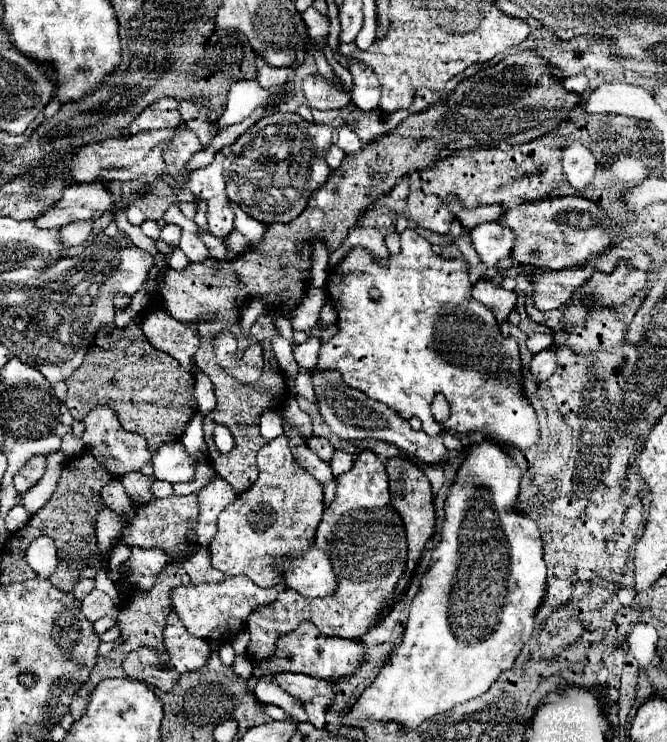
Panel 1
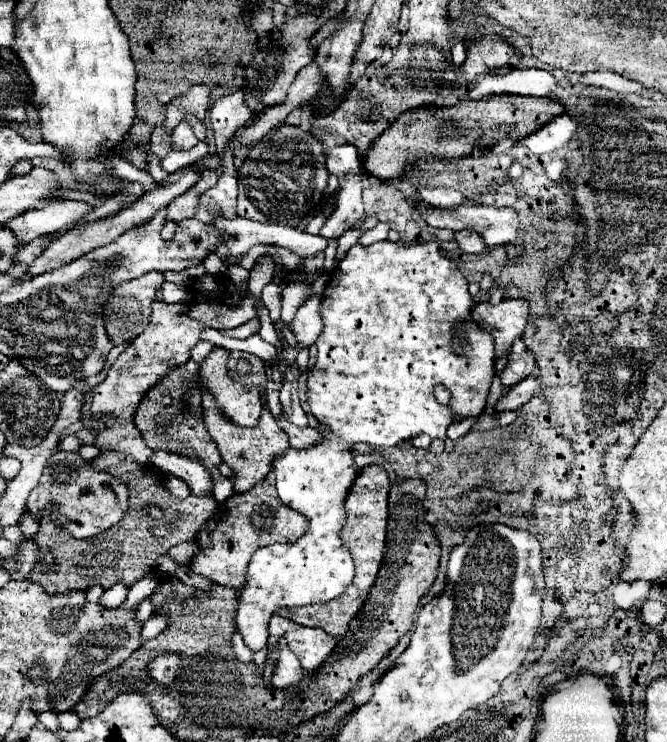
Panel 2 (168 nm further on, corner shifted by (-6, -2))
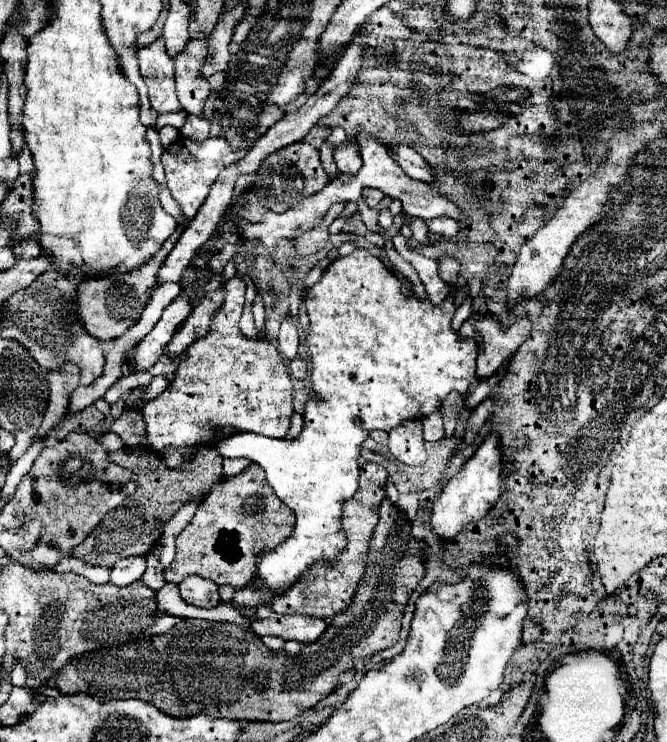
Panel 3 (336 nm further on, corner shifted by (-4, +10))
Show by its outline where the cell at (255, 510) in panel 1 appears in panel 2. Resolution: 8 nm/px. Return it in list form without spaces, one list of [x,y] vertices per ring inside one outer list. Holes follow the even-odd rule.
[[[270,472],[262,482],[242,494],[232,494],[218,506],[216,522],[204,524],[196,536],[198,554],[190,560],[190,570],[210,578],[214,584],[240,590],[244,586],[244,576],[252,554],[268,544],[294,542],[308,530],[306,516],[286,508],[274,488],[274,474]]]

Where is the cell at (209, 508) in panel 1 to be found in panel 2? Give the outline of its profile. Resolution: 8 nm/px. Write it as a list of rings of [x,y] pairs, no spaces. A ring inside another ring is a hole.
[[[160,450],[160,452],[154,452],[152,464],[156,468],[160,468],[162,472],[178,476],[184,482],[188,482],[188,486],[192,488],[192,494],[196,494],[196,496],[212,494],[212,476],[198,460]]]

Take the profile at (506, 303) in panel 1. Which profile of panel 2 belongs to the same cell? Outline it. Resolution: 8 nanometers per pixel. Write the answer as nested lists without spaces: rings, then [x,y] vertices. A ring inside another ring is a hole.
[[[502,300],[498,306],[492,306],[490,302],[480,302],[472,308],[472,318],[484,332],[492,334],[496,358],[500,358],[508,354],[514,340],[524,334],[528,320],[528,302]]]

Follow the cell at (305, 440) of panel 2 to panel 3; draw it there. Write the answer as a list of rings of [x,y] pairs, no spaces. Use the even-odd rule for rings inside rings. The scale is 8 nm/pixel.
[[[230,278],[222,286],[224,302],[214,312],[210,330],[200,336],[196,342],[188,346],[188,356],[180,364],[178,372],[170,386],[150,400],[144,408],[144,422],[146,422],[146,446],[160,452],[164,446],[214,446],[222,438],[228,438],[238,432],[256,432],[274,438],[286,438],[290,430],[290,414],[292,414],[292,384],[288,376],[288,368],[280,352],[268,340],[250,340],[246,338],[240,328],[240,314],[244,308],[244,292],[246,284],[240,278]]]

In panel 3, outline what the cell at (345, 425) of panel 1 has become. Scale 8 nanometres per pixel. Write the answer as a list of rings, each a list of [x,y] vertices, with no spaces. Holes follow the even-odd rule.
[[[428,416],[422,420],[424,424],[424,440],[442,440],[444,430],[442,430],[442,416]]]

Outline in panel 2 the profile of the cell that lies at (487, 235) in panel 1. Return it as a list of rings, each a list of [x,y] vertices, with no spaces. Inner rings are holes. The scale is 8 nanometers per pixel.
[[[470,230],[456,232],[454,242],[458,242],[458,246],[468,254],[480,254],[486,248],[486,244],[480,240],[480,236],[476,232],[470,232]]]

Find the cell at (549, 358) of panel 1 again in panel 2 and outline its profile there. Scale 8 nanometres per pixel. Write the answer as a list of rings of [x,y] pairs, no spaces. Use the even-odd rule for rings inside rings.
[[[534,376],[518,382],[516,386],[510,388],[510,392],[508,392],[506,396],[502,396],[502,398],[498,400],[498,404],[494,406],[496,414],[506,412],[506,410],[518,410],[520,406],[524,406],[524,404],[532,398],[532,394],[538,390],[538,386],[540,386],[540,382],[538,382],[538,378],[534,378]]]

